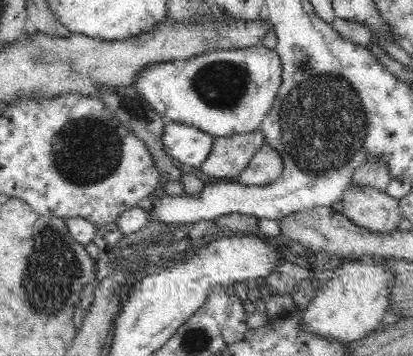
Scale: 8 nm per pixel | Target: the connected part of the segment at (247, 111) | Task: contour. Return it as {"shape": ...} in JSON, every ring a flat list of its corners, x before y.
{"shape":[[260,45,151,64,137,76,133,86,166,121,193,126,211,137,231,137,260,129,281,83,280,56,276,49]]}

